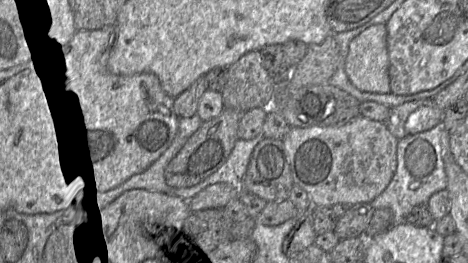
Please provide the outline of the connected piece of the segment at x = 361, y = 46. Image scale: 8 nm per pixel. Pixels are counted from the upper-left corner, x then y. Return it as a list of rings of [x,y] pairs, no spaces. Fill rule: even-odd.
[[[385,24],[374,25],[352,39],[345,71],[351,83],[362,92],[391,92]]]

